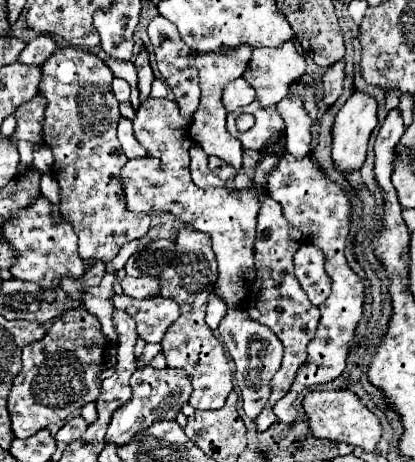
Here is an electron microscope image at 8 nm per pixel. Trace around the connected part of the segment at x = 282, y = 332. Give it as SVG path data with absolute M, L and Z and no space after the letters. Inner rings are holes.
M261 194L261 208L257 214L257 240L255 240L255 268L257 268L257 280L253 284L251 296L249 296L249 318L255 322L261 322L269 326L279 340L285 346L285 356L279 372L271 380L271 398L267 400L265 408L257 416L257 432L267 430L273 422L277 422L277 416L273 414L273 404L289 392L297 370L307 360L307 344L313 340L317 322L319 322L319 308L313 306L303 288L299 286L295 274L293 274L293 254L301 246L303 236L297 228L293 228L281 212L281 206L271 200L267 194Z

